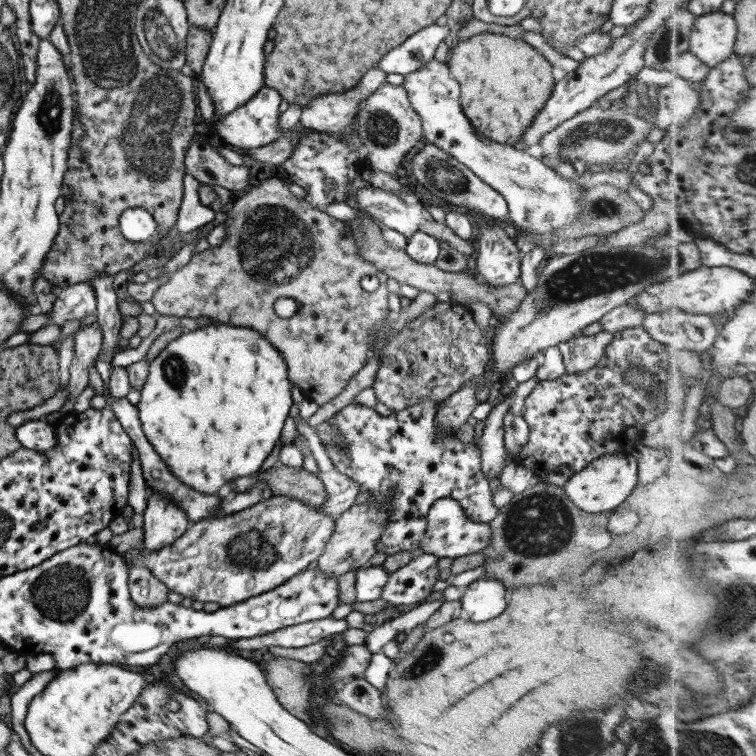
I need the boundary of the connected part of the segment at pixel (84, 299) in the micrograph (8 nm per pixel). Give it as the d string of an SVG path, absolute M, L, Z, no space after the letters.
M89 281L75 283L63 287L55 296L49 312L45 316L50 322L47 325L55 325L61 328L63 322L67 320L78 319L91 315L96 310L95 293L92 284Z

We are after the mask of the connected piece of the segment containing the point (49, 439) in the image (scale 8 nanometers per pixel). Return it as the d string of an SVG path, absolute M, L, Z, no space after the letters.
M27 418L14 428L14 435L21 447L41 453L58 444L56 430L43 419Z

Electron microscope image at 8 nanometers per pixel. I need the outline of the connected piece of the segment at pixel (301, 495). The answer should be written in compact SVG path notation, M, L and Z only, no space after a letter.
M269 465L264 471L257 470L255 473L260 482L269 486L272 496L294 498L315 507L324 501L324 484L303 468Z

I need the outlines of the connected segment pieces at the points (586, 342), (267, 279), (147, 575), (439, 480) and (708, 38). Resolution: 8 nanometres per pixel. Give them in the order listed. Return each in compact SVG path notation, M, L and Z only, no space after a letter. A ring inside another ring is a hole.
M601 330L588 337L579 334L556 344L564 364L565 375L580 374L593 368L603 356L605 346L611 339L611 332Z
M275 174L267 179L261 180L257 185L251 185L248 193L237 198L231 208L225 212L225 220L222 225L225 227L225 239L220 246L208 249L204 252L191 256L190 260L181 269L171 273L169 280L165 284L157 287L151 296L151 304L159 316L188 317L197 319L199 317L207 317L213 319L214 322L225 323L231 326L249 327L257 330L262 334L271 346L277 349L277 352L284 358L286 376L290 385L299 388L305 399L315 402L317 405L325 404L328 400L333 400L339 392L343 392L343 388L349 382L349 379L356 374L357 370L365 366L368 352L372 350L370 344L370 330L374 326L379 325L387 314L389 314L387 306L387 289L385 289L386 275L382 274L375 266L371 266L369 262L361 260L357 256L357 246L355 246L355 238L353 234L348 234L348 228L343 221L328 216L321 209L311 206L304 199L296 198L287 189L287 180L280 175ZM365 276L377 277L379 286L372 292L363 290L360 280ZM279 298L290 298L295 301L297 310L290 318L279 318L273 310L273 303Z
M132 548L121 557L127 561L128 591L132 602L141 608L159 606L167 600L168 588L138 562L142 548Z
M420 398L420 401L403 410L392 411L389 415L382 416L371 407L351 403L316 426L316 435L326 450L326 456L332 462L333 468L356 482L361 492L369 492L366 504L380 504L384 498L390 496L392 490L392 499L388 502L391 505L386 508L389 522L384 524L381 537L374 544L376 552L385 552L387 555L402 550L416 552L426 529L428 508L440 498L449 497L456 500L465 517L471 522L489 523L497 515L499 509L492 503L493 484L490 484L481 472L478 448L473 442L461 443L454 433L449 433L448 437L440 437L434 421L436 407L437 402L433 399ZM336 430L343 437L344 449L340 449L334 441L338 437Z
M722 11L696 18L690 39L690 51L711 68L728 60L738 40L736 18Z

